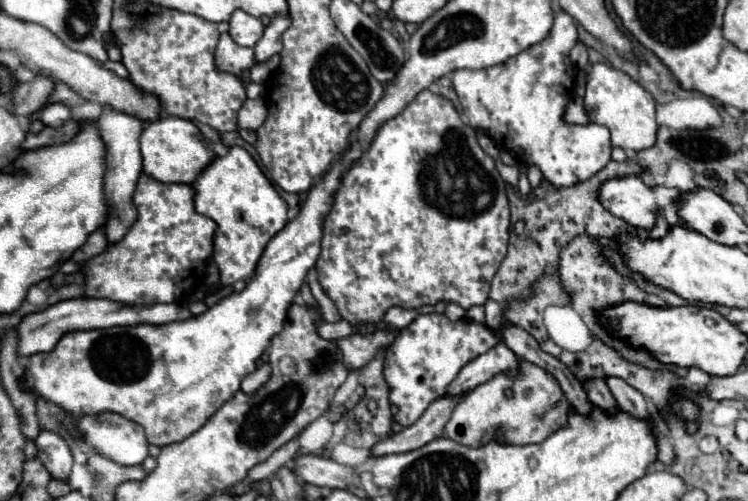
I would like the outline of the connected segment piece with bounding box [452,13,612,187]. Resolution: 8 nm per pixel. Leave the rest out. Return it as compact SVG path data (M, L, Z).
M560 13L554 19L554 27L548 33L548 37L542 43L532 45L530 49L518 53L516 57L510 57L504 65L494 65L480 71L470 69L458 69L452 73L452 83L456 89L456 95L460 99L460 105L474 129L482 129L488 133L500 149L512 151L522 165L536 165L544 179L548 179L552 185L558 187L570 187L578 181L588 181L598 169L602 169L610 161L610 131L602 125L588 123L588 125L574 125L564 121L566 107L570 103L574 81L574 65L570 61L570 51L576 45L576 25L574 19L568 13Z

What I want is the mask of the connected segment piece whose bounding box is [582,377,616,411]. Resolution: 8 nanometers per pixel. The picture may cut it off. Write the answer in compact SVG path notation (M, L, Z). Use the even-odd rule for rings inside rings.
M590 377L590 381L584 381L582 385L584 385L586 393L588 393L588 399L594 405L598 405L598 407L602 407L606 411L616 409L616 399L612 397L612 393L610 393L610 389L606 387L604 381L594 381L594 377Z

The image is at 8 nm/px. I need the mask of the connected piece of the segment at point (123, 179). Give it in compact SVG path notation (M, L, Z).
M104 107L104 113L98 117L98 129L106 143L104 193L110 207L110 215L104 229L106 229L108 243L114 245L114 241L120 241L128 233L130 225L138 219L138 211L134 209L134 189L142 173L142 155L140 155L140 145L138 145L138 137L142 133L142 121L132 115L116 113L110 107Z

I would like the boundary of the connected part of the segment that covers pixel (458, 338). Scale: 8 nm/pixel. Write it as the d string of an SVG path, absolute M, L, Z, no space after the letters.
M438 313L416 317L398 333L396 343L392 343L384 355L384 377L392 387L390 403L398 407L394 421L402 427L414 425L414 421L422 417L426 407L448 391L448 385L464 365L468 365L472 359L486 353L500 341L502 339L492 329L472 319L450 321L446 315Z

